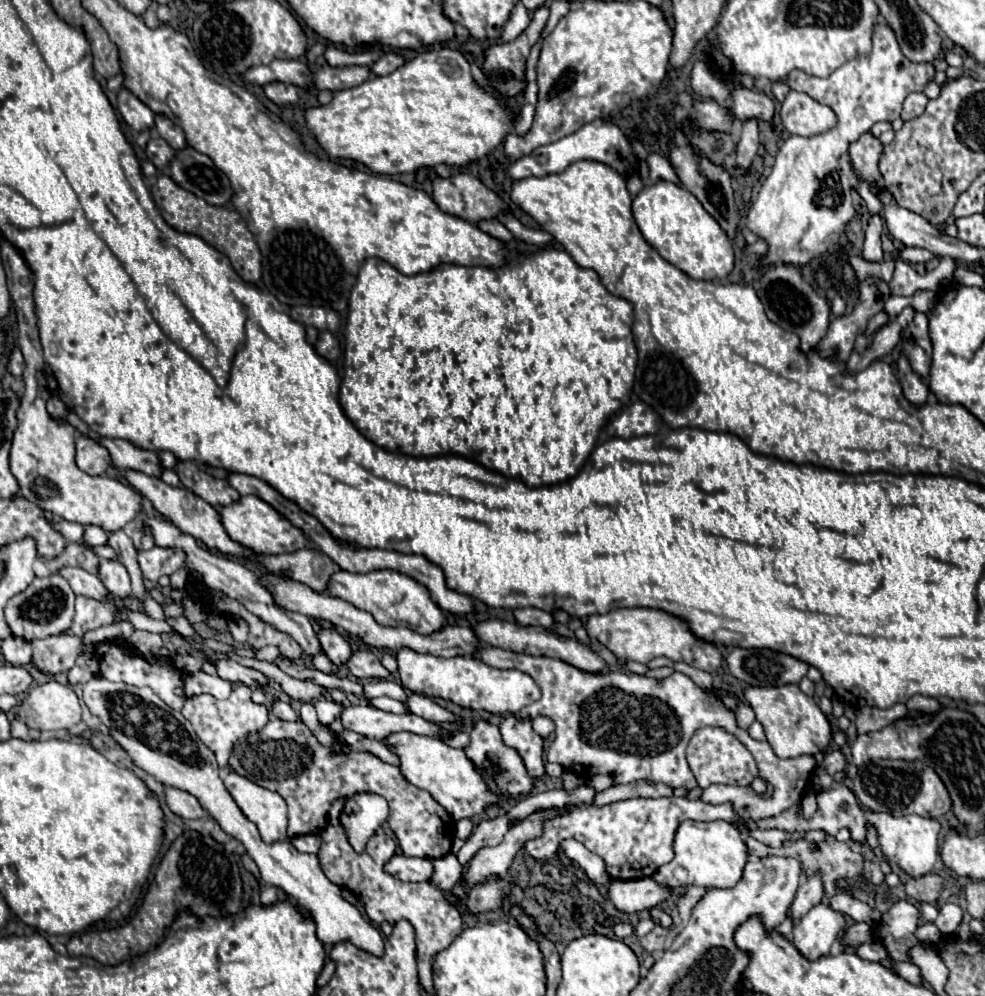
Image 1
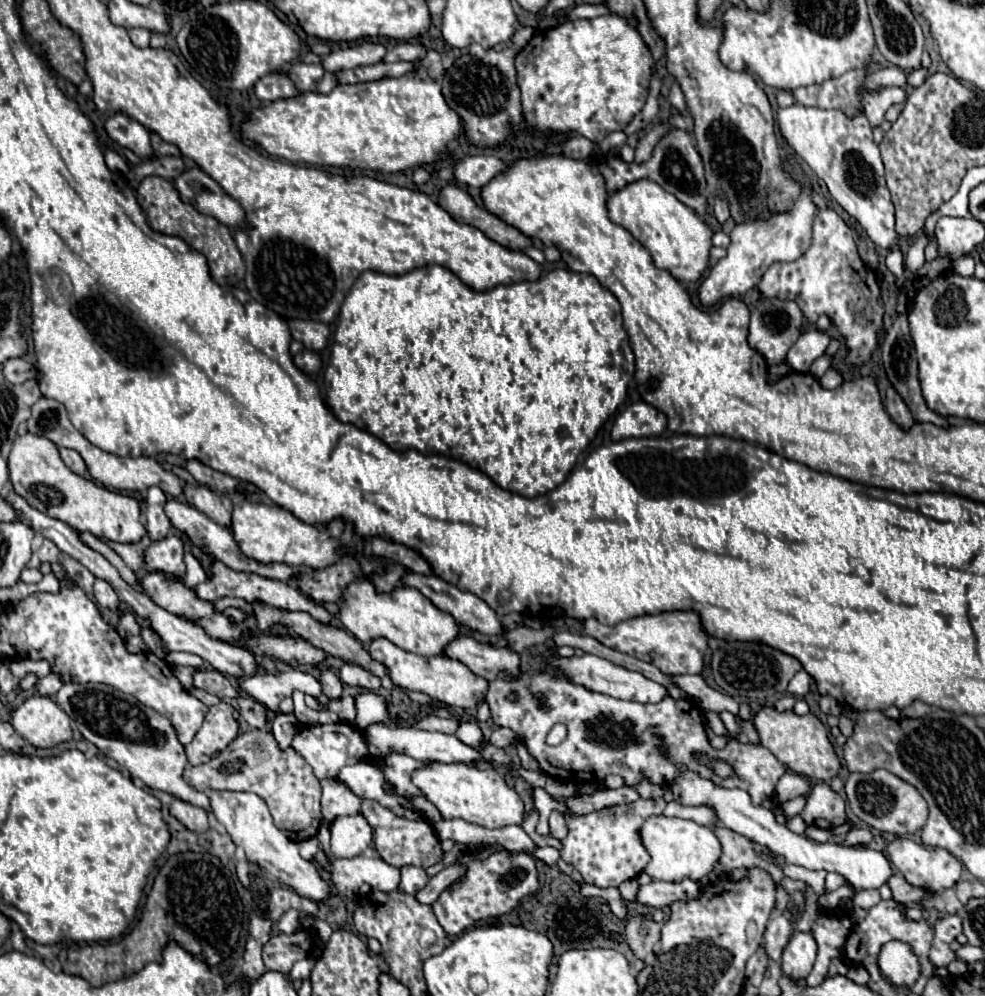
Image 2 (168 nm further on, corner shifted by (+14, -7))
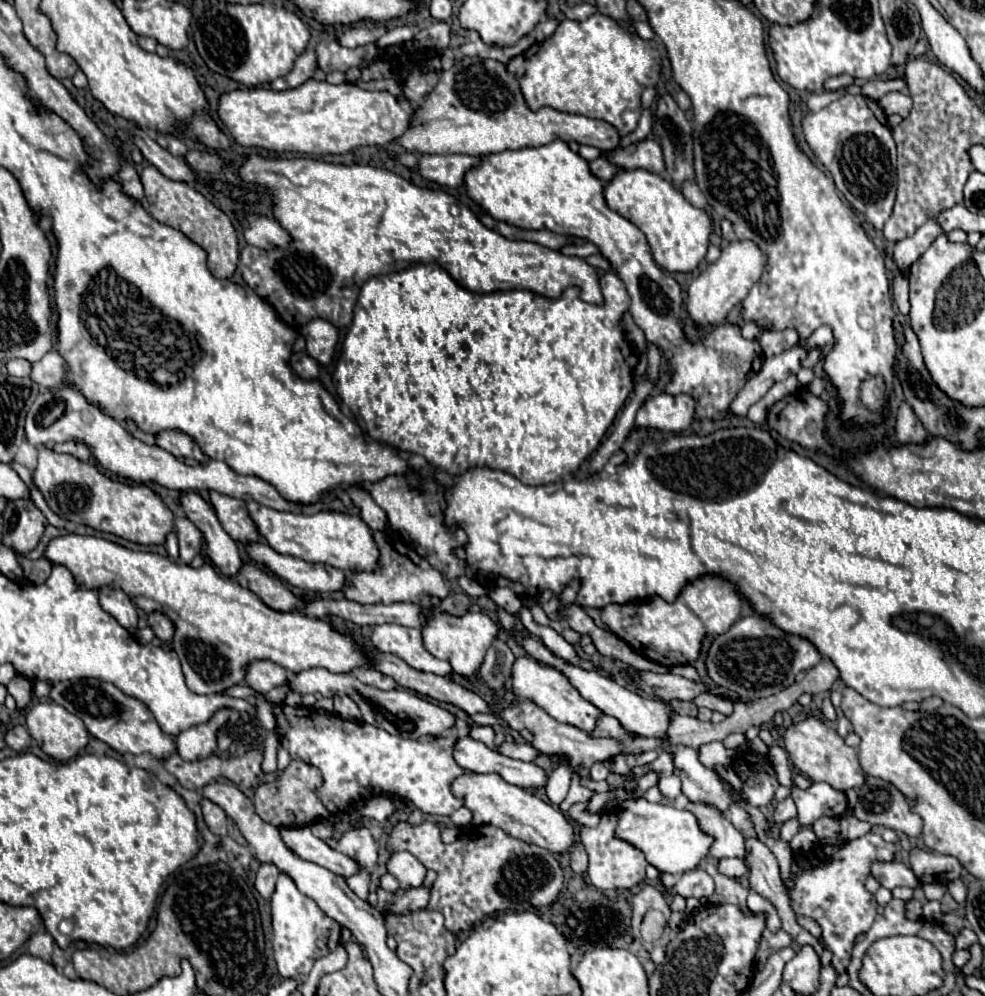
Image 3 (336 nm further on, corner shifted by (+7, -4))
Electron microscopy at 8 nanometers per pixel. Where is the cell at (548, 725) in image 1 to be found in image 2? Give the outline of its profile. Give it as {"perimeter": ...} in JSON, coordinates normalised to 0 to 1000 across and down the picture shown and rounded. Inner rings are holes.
{"perimeter":[[[505,730],[496,743],[496,745],[505,751],[513,751],[521,747],[524,742],[524,737],[516,731]]]}

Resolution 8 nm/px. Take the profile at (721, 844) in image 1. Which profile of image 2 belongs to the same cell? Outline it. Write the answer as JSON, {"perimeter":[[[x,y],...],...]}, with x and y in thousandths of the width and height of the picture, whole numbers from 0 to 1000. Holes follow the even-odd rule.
{"perimeter":[[[662,818],[660,822],[656,822],[656,826],[652,826],[650,842],[656,854],[660,856],[660,864],[654,870],[654,877],[658,877],[662,883],[672,883],[672,885],[692,885],[694,881],[711,885],[729,868],[733,856],[729,840],[721,830],[688,820]]]}

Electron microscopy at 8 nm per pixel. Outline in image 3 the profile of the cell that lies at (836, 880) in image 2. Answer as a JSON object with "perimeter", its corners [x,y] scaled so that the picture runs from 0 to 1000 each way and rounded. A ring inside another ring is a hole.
{"perimeter":[[[882,835],[874,841],[858,845],[846,861],[831,861],[827,855],[817,857],[821,871],[811,882],[805,882],[807,890],[801,894],[805,914],[811,920],[821,920],[831,926],[836,932],[836,946],[846,956],[844,968],[852,978],[862,970],[868,942],[876,936],[882,936],[890,920],[888,900],[878,894],[882,867],[886,863],[907,863],[907,853],[907,847],[898,845],[892,837]]]}

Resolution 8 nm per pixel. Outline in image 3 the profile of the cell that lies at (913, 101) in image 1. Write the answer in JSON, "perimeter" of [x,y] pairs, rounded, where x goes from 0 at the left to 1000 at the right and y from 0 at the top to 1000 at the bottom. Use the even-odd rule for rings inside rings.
{"perimeter":[[[903,92],[892,100],[892,106],[896,108],[896,112],[901,116],[913,114],[913,116],[919,118],[925,112],[925,98],[915,94],[915,92]]]}

